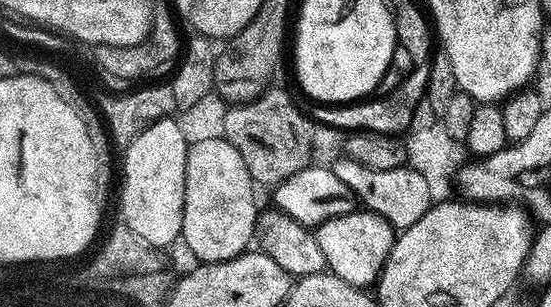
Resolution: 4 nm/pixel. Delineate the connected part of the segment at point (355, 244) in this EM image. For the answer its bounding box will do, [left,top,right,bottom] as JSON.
[314,211,397,290]

